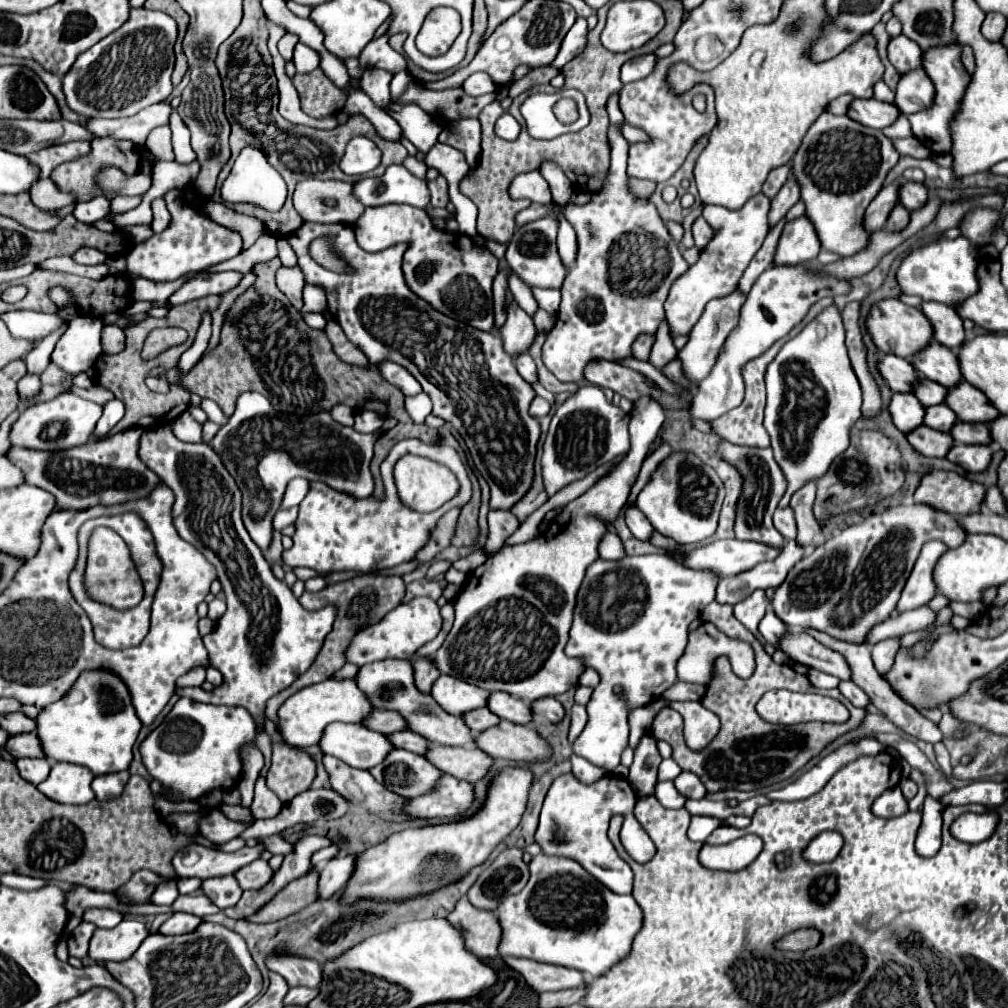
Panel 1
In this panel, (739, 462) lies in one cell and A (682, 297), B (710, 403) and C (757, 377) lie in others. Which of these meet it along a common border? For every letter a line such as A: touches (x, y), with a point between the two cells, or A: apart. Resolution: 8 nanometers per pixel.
A: apart
B: apart
C: touches (745, 445)

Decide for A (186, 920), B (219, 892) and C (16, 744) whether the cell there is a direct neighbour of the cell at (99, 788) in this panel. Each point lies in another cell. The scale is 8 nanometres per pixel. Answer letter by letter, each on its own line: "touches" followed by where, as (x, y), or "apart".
A: apart
B: apart
C: apart

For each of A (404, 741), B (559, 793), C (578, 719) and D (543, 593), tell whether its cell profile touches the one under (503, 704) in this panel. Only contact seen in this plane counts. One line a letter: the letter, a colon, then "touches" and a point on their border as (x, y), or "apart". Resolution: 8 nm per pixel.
A: apart
B: apart
C: apart
D: touches (511, 695)

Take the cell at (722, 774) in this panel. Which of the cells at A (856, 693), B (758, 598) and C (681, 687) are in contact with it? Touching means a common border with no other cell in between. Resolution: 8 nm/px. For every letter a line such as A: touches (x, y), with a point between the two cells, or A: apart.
A: touches (849, 701)
B: touches (746, 627)
C: touches (703, 693)

